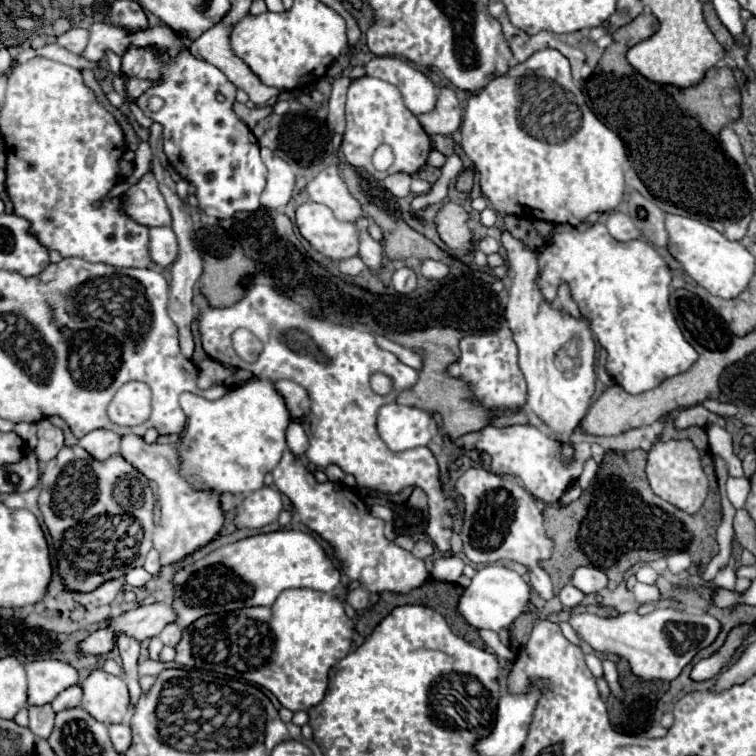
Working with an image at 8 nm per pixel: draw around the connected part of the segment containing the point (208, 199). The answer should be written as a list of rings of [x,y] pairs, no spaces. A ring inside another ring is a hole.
[[[128,48],[128,52],[122,56],[122,72],[128,78],[150,78],[150,80],[162,80],[158,86],[148,88],[140,96],[140,108],[146,116],[150,116],[154,122],[160,122],[164,126],[164,152],[170,160],[170,164],[196,186],[196,198],[200,208],[212,216],[212,218],[230,218],[234,212],[254,212],[260,208],[260,194],[266,186],[266,166],[260,158],[260,146],[252,130],[234,114],[232,102],[236,94],[236,86],[212,64],[198,60],[190,54],[188,48],[180,50],[176,58],[170,56],[158,56],[150,48]],[[216,94],[224,94],[224,102],[216,100]],[[152,96],[160,96],[164,100],[164,106],[160,112],[148,110],[148,100]]]

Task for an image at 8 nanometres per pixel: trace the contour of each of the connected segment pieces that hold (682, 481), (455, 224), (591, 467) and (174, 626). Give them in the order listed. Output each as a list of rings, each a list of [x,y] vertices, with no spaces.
[[[660,436],[652,442],[652,448],[648,450],[648,464],[646,464],[646,476],[650,482],[650,488],[654,494],[670,502],[672,506],[696,514],[708,494],[708,478],[700,466],[700,456],[692,440],[670,440],[662,442]]]
[[[446,204],[436,216],[436,228],[454,256],[464,256],[474,250],[472,232],[468,228],[470,214],[460,204]]]
[[[590,458],[586,464],[584,465],[583,472],[580,478],[577,480],[578,484],[583,490],[590,488],[590,484],[594,482],[594,478],[596,477],[598,471],[598,464],[595,462],[593,458]]]
[[[178,622],[168,624],[168,626],[160,632],[160,640],[162,640],[164,644],[168,644],[168,646],[176,646],[176,644],[180,642],[180,638],[182,638],[182,628],[178,626]]]

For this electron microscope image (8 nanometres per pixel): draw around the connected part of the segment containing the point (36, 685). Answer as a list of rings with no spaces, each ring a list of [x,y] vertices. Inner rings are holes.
[[[36,660],[26,664],[28,704],[42,706],[52,702],[62,690],[78,684],[78,670],[62,660]]]

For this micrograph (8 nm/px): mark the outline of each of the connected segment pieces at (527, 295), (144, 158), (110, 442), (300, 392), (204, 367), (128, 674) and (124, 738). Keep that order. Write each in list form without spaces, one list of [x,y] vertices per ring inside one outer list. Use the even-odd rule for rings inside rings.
[[[502,232],[500,238],[506,258],[512,270],[512,288],[510,288],[510,298],[506,306],[506,320],[510,324],[510,330],[514,334],[514,342],[518,346],[518,362],[520,370],[524,372],[524,378],[528,382],[528,398],[526,406],[556,434],[562,436],[562,458],[568,460],[572,456],[572,446],[570,446],[570,436],[578,428],[580,420],[584,418],[586,410],[590,408],[590,398],[594,394],[596,386],[596,372],[594,372],[594,360],[596,360],[596,344],[594,336],[590,330],[590,322],[582,318],[574,318],[570,314],[564,314],[562,310],[554,308],[550,304],[540,288],[536,286],[536,280],[540,276],[538,272],[538,256],[534,250],[526,248],[526,244],[518,238],[514,238],[510,232]],[[570,338],[580,340],[580,366],[574,368],[574,378],[568,378],[564,370],[558,366],[558,352],[560,348],[570,340]]]
[[[141,141],[135,151],[135,168],[133,174],[125,181],[118,183],[110,192],[110,198],[125,192],[130,186],[137,183],[143,175],[151,170],[152,152],[148,142]]]
[[[92,430],[80,438],[80,446],[88,450],[96,460],[106,460],[120,450],[120,436],[112,430]]]
[[[278,380],[278,382],[274,382],[274,386],[284,396],[286,406],[288,406],[288,410],[290,410],[294,420],[302,420],[302,418],[308,416],[310,396],[300,384],[290,382],[290,380]]]
[[[206,358],[198,364],[198,386],[200,388],[210,388],[210,386],[216,386],[216,384],[224,384],[224,380],[228,376],[234,374],[234,368],[230,366],[224,366],[212,358]]]
[[[120,634],[118,640],[116,640],[116,646],[120,650],[120,658],[122,658],[122,664],[124,664],[124,680],[128,684],[128,690],[130,690],[130,698],[132,698],[132,706],[138,702],[142,690],[138,686],[138,670],[136,670],[136,664],[138,664],[138,654],[140,654],[140,642],[136,642],[134,638],[128,638],[126,634]]]
[[[112,724],[110,726],[110,740],[114,744],[114,748],[124,754],[130,746],[130,740],[132,740],[132,732],[130,732],[130,726],[128,724]]]

